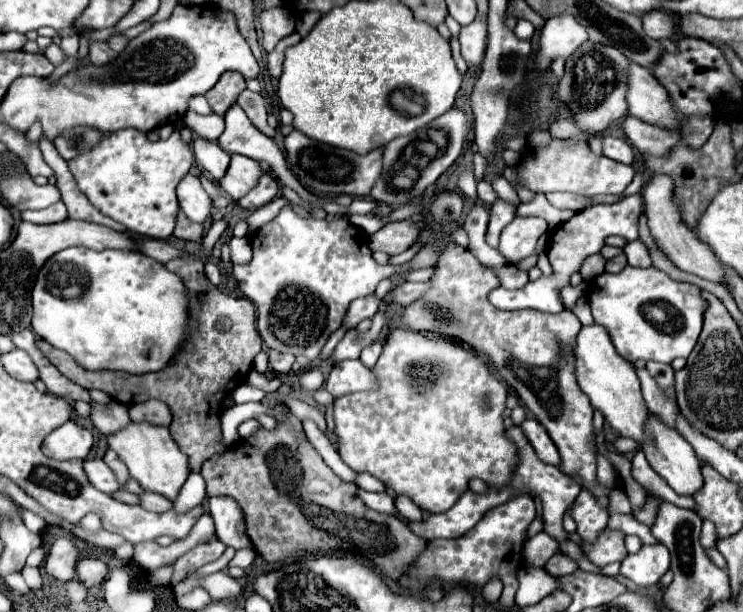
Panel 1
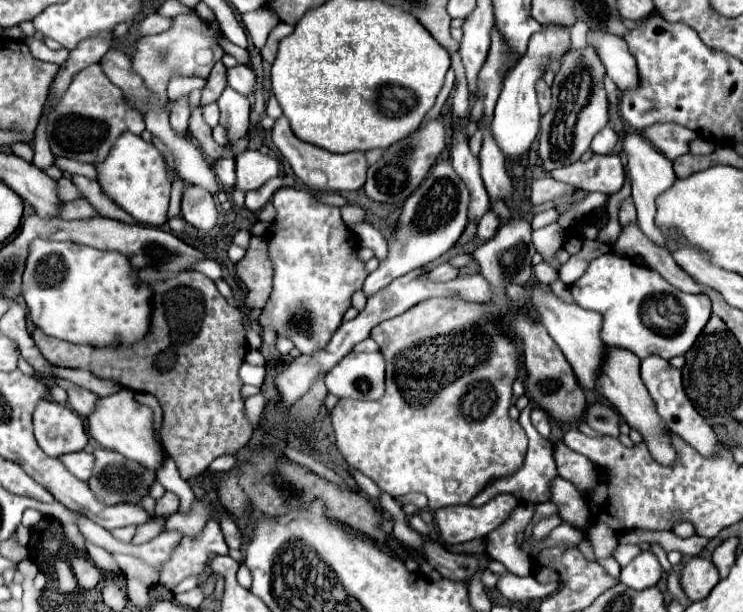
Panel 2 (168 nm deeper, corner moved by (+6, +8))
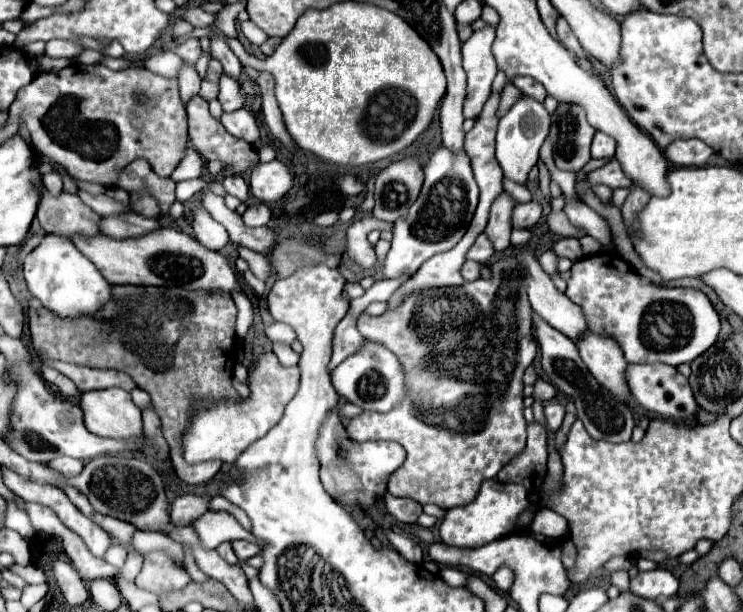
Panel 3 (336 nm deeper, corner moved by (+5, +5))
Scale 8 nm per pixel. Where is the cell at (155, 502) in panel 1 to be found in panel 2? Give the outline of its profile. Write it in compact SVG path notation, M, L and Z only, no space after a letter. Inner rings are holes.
M166 491L158 501L156 501L156 515L172 515L178 511L178 497L170 491Z

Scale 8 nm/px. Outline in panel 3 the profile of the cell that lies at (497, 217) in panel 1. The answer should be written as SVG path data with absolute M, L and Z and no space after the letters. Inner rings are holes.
M479 234L475 244L471 246L471 250L467 252L467 260L473 260L473 262L479 262L479 264L487 264L491 258L493 258L493 246L489 242L489 238L485 234Z

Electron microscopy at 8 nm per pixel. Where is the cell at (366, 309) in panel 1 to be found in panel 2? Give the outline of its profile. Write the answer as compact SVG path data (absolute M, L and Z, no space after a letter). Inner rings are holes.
M440 159L424 179L424 183L406 199L402 213L398 217L398 225L394 237L388 245L388 259L380 261L380 267L370 273L364 281L364 295L372 297L378 289L386 287L392 279L402 277L434 259L444 255L466 227L466 211L468 211L468 189L464 187L462 179L452 169L450 159Z

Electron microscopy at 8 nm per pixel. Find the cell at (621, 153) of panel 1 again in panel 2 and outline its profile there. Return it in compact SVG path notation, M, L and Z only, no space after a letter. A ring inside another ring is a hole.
M604 127L592 141L592 151L594 153L612 153L614 147L618 143L618 135L614 133L614 129Z

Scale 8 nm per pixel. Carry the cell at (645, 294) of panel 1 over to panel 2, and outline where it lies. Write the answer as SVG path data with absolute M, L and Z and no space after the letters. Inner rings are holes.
M614 253L596 257L586 273L570 287L570 293L580 307L604 315L600 335L606 345L628 349L640 359L648 355L660 355L664 359L684 355L712 313L706 295L684 293L670 285L658 271Z

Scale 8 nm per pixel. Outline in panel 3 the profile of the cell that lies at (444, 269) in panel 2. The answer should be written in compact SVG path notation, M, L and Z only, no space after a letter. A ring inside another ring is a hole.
M465 262L463 264L463 278L465 280L477 280L481 278L481 264L475 264L475 262Z

